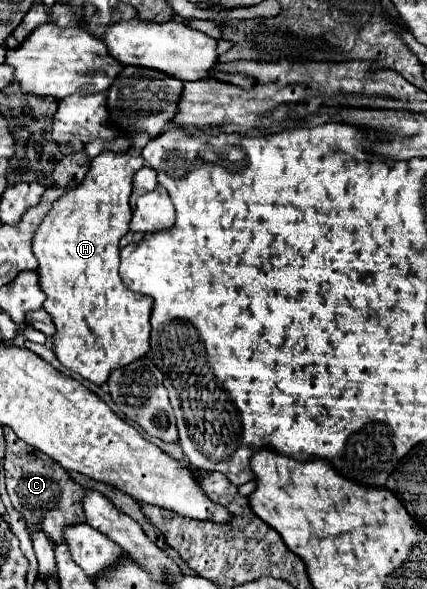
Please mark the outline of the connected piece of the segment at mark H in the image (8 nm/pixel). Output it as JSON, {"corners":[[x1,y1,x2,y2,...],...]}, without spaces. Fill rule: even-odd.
{"corners":[[119,126,119,134,123,134,131,142,131,148,127,152,103,150,99,156,95,156,83,182,71,188,53,204,32,242,33,254,39,260,39,284,47,296,43,308,53,316,53,322,57,326,57,334,53,336,53,350,63,366,95,384,107,382,111,370,145,356,149,350,149,318,153,302,149,296,131,292,123,284,119,276,119,240,129,230,129,196,133,190,133,176,139,168,145,166,141,148,151,140,151,134,139,128,129,130,123,126]]}

